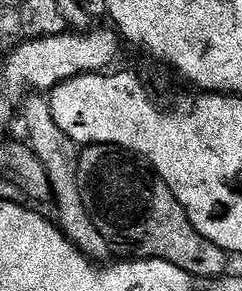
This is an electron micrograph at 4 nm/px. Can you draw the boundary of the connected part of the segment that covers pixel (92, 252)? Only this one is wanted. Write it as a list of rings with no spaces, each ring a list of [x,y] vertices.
[[[32,95],[24,105],[24,125],[28,128],[28,137],[26,143],[38,157],[38,163],[46,167],[50,187],[52,188],[52,197],[56,201],[55,220],[58,222],[60,230],[66,235],[66,239],[82,255],[86,255],[91,261],[104,263],[109,260],[108,249],[110,242],[98,231],[98,227],[93,223],[90,211],[86,211],[86,203],[82,199],[82,191],[78,187],[78,163],[80,155],[76,142],[72,141],[54,123],[54,115],[49,98],[44,95]]]

